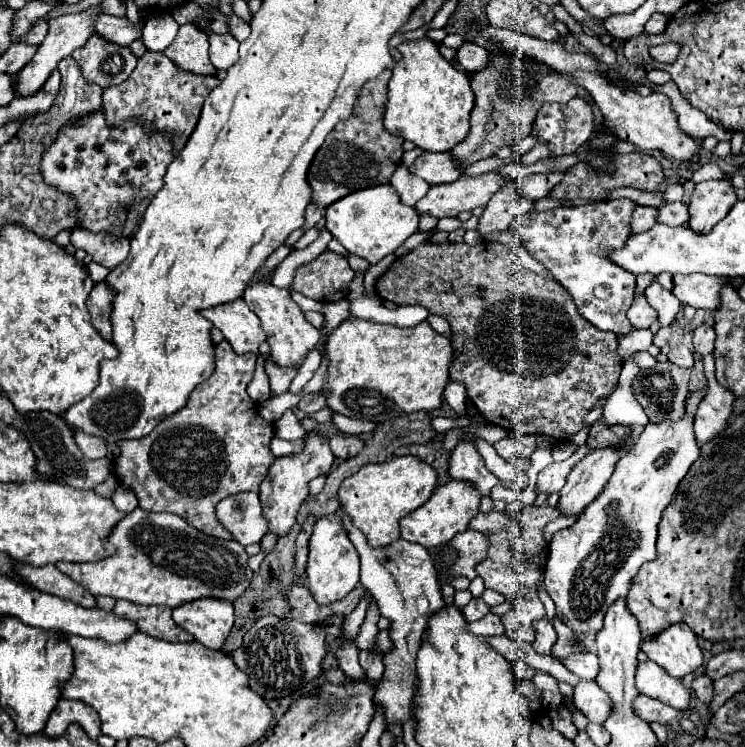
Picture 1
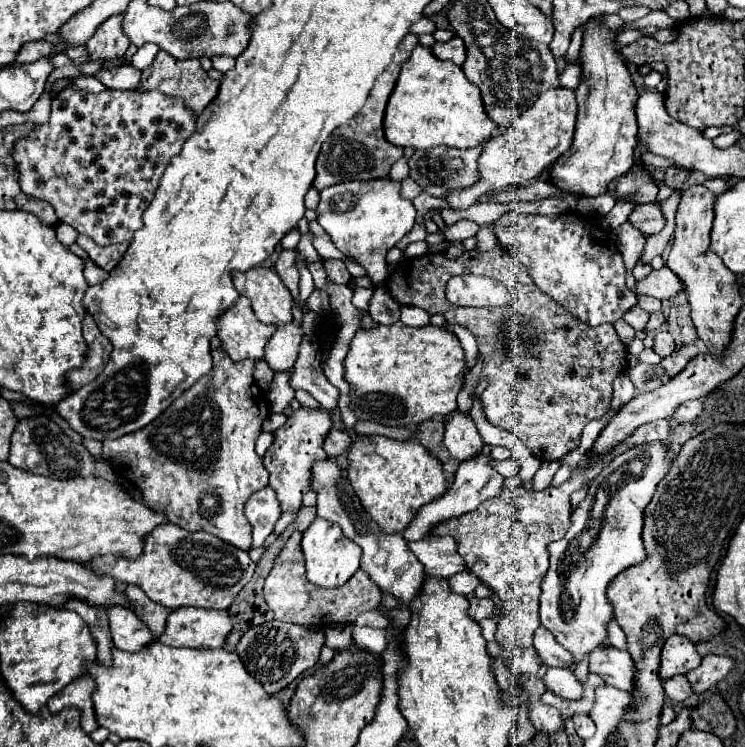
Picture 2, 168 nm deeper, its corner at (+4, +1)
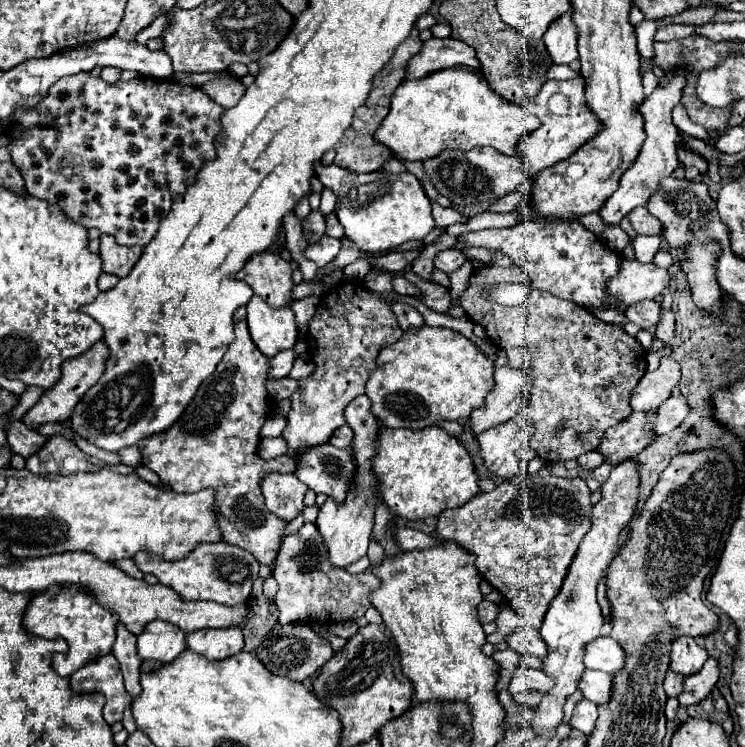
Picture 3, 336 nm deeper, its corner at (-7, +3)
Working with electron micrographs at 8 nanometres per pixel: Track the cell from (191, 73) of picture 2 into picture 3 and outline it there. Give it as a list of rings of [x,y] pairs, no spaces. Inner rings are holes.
[[[220,71],[218,75],[220,77],[216,77],[216,79],[208,81],[208,83],[204,83],[204,85],[200,85],[200,89],[208,97],[212,97],[212,101],[216,101],[218,105],[222,105],[224,109],[234,107],[240,101],[240,97],[244,95],[244,91],[246,91],[244,85],[236,77],[224,73],[224,71]]]

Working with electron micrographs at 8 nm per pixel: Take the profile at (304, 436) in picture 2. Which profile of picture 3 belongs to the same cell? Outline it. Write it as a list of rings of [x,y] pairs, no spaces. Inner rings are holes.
[[[344,281],[326,293],[328,295],[320,297],[320,305],[306,335],[316,371],[312,377],[302,379],[298,391],[290,397],[292,409],[288,413],[288,425],[282,433],[288,443],[286,455],[294,461],[300,449],[328,443],[332,433],[346,423],[344,407],[354,397],[364,393],[378,349],[398,341],[404,333],[396,321],[396,315],[390,311],[390,305],[380,297],[374,297],[374,293],[362,283]]]

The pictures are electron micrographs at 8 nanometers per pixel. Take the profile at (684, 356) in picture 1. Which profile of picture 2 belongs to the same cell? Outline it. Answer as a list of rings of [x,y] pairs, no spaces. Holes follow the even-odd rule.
[[[665,327],[657,331],[657,335],[655,335],[655,345],[653,345],[653,351],[655,351],[659,357],[669,357],[669,355],[675,351],[673,337],[671,337],[671,333],[669,333]]]

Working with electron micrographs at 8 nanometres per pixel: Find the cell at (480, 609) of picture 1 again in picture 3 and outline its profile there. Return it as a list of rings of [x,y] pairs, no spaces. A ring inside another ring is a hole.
[[[482,601],[478,605],[478,617],[480,617],[482,623],[494,621],[498,617],[498,613],[500,613],[500,607],[496,603],[492,603],[492,601]]]

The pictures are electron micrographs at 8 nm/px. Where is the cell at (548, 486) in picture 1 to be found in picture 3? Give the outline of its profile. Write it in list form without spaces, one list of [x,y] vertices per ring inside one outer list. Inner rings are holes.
[[[662,357],[660,367],[656,371],[646,371],[636,389],[632,391],[630,407],[632,411],[654,411],[660,403],[664,403],[672,389],[680,381],[680,363],[672,357]]]

